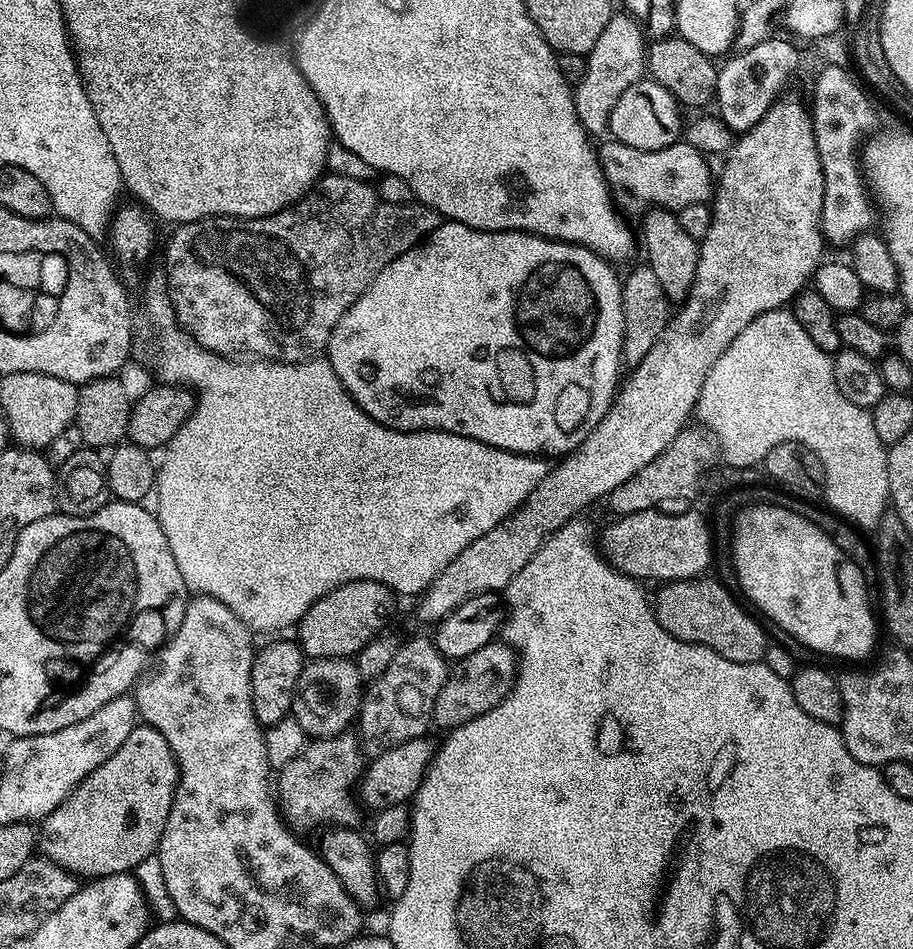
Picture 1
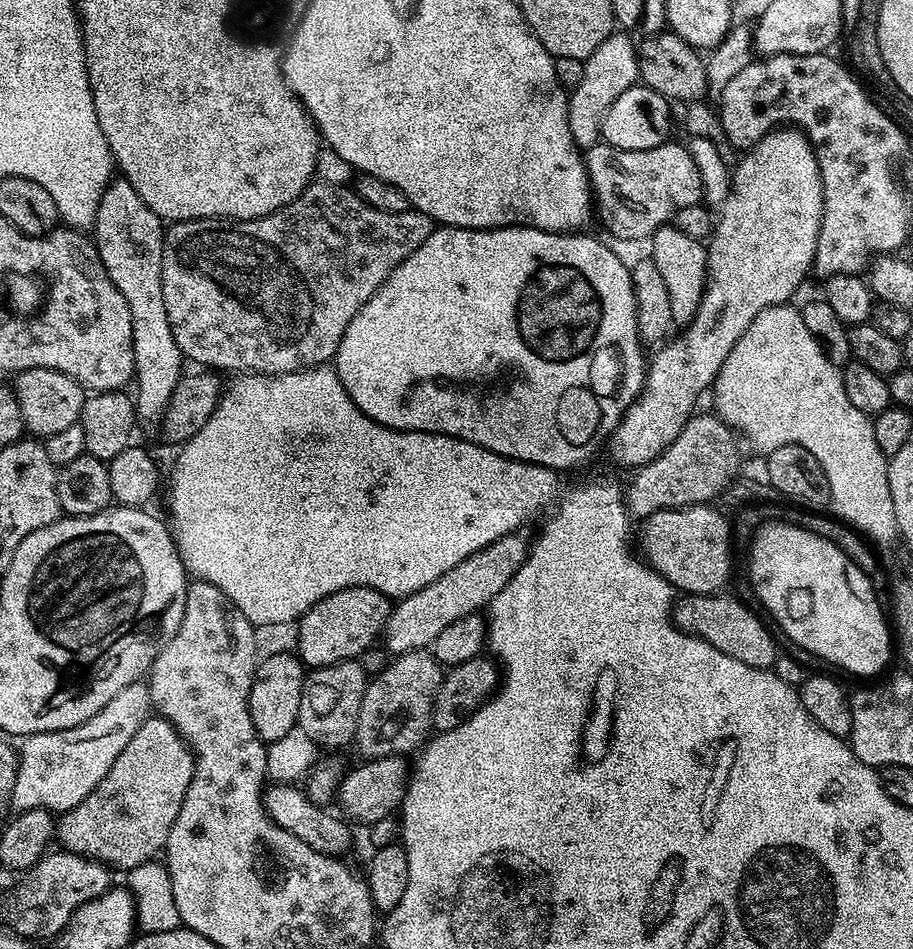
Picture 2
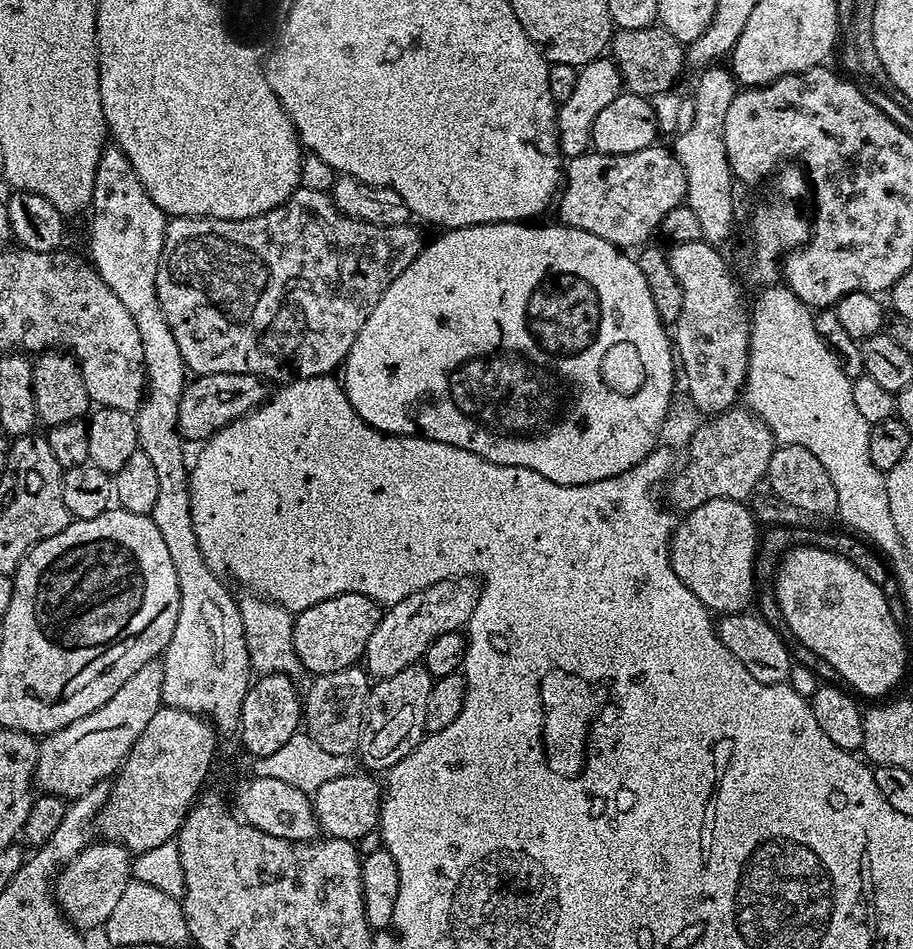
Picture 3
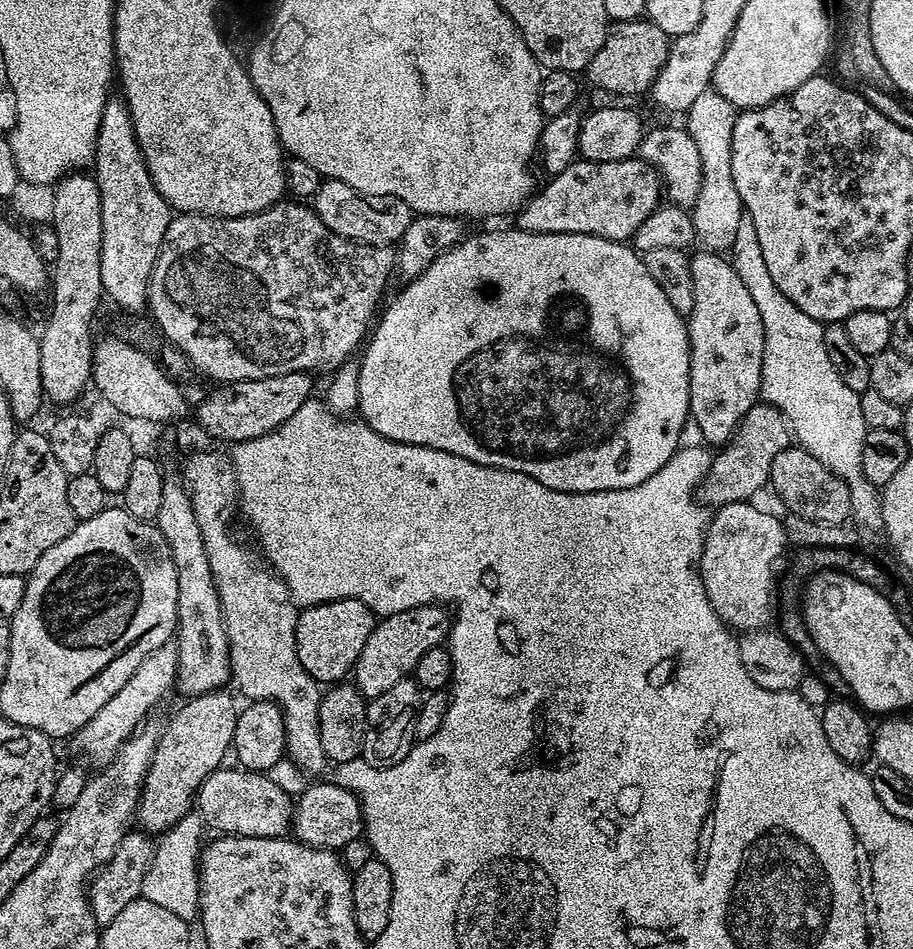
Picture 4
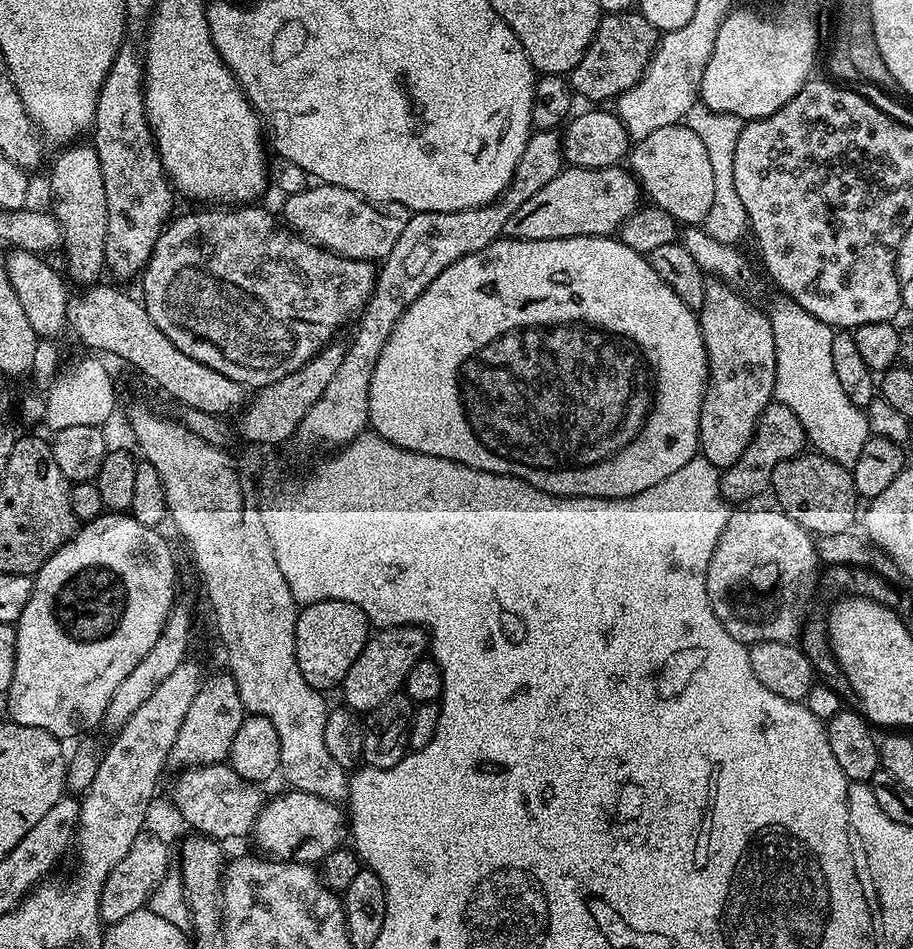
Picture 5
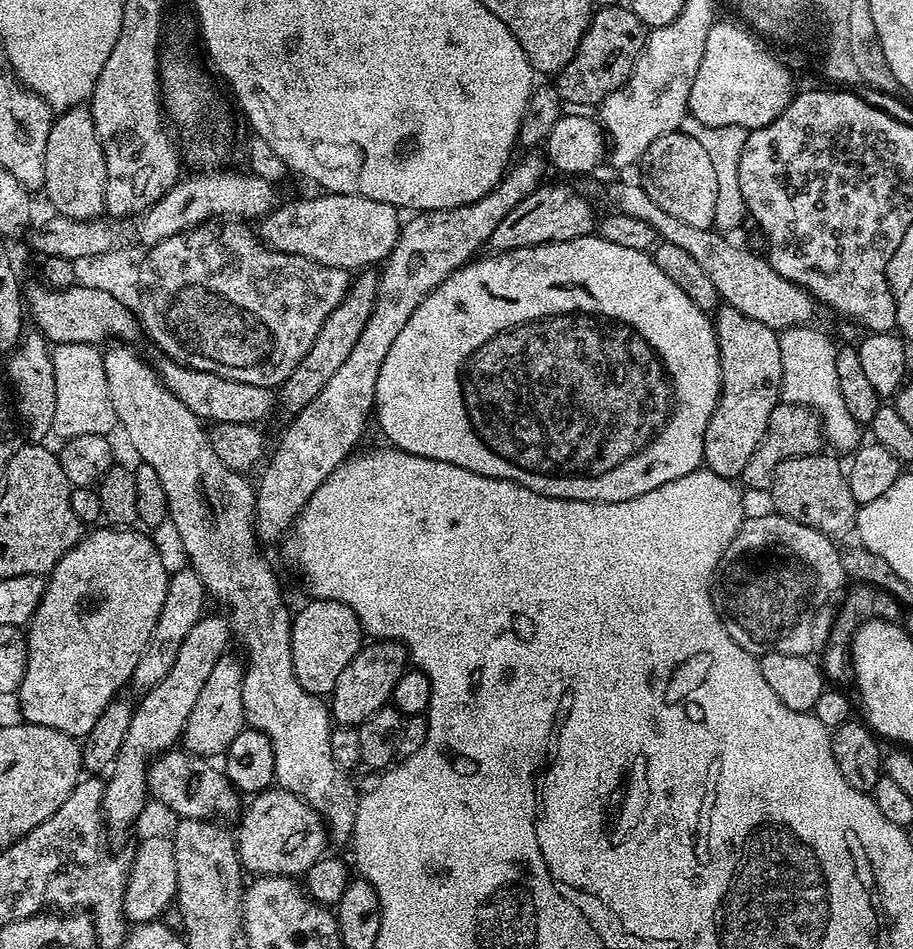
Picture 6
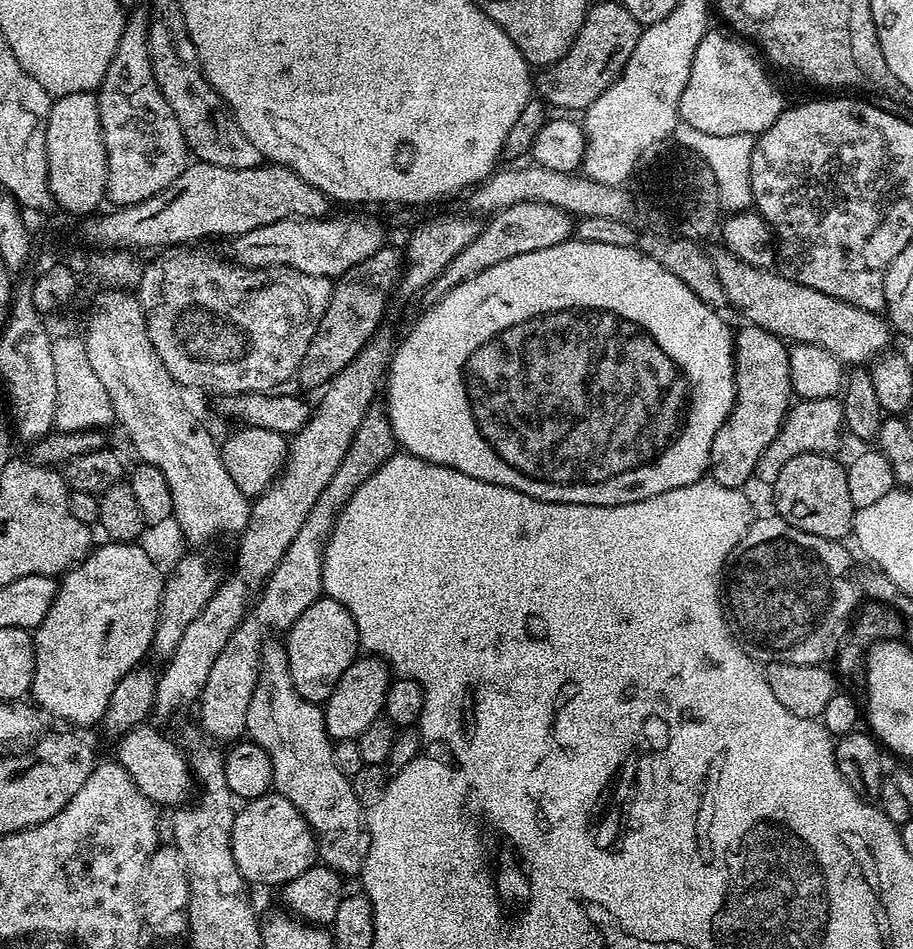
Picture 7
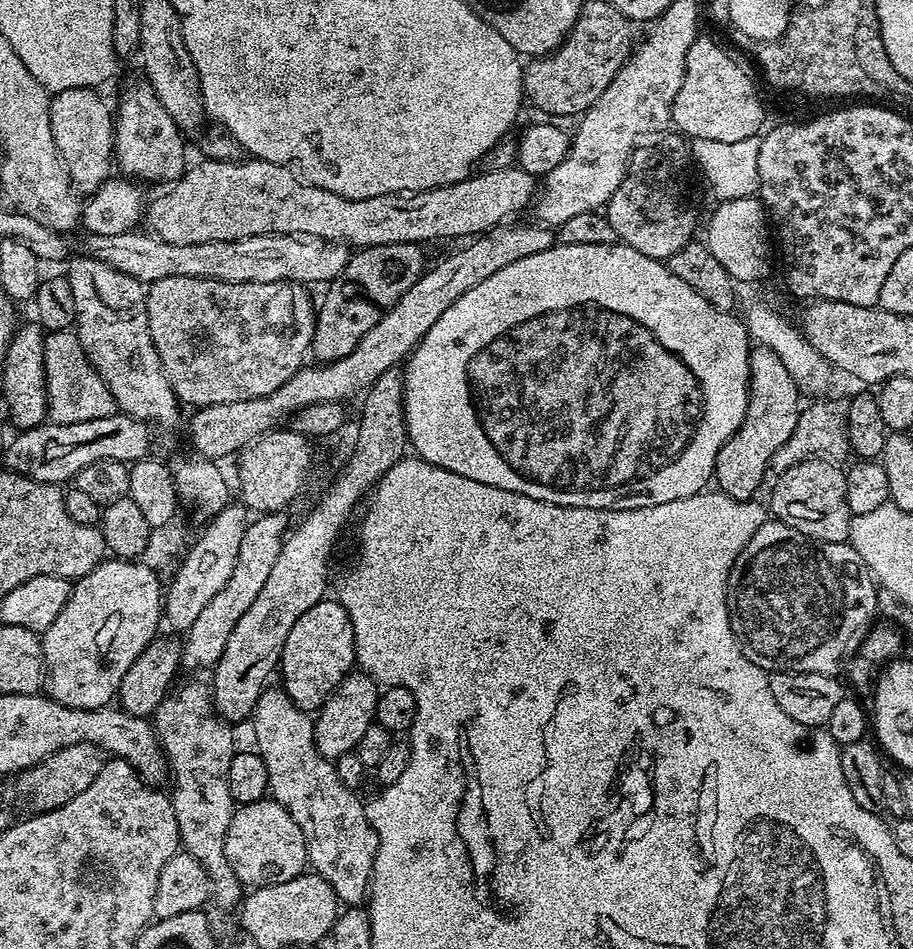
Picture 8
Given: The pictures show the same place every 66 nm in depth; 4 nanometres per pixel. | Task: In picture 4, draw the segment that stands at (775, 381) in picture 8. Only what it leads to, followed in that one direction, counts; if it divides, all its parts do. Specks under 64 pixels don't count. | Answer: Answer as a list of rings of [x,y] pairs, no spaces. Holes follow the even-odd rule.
[[[700,250],[700,253],[689,259],[690,278],[694,282],[694,304],[692,309],[686,313],[686,323],[688,326],[688,341],[690,342],[690,413],[691,423],[696,423],[696,428],[700,431],[699,439],[705,445],[723,446],[736,435],[737,428],[740,427],[742,418],[748,411],[758,403],[761,399],[760,383],[762,382],[762,358],[764,357],[764,331],[762,330],[762,314],[758,314],[758,306],[754,302],[754,298],[750,298],[750,290],[746,290],[746,282],[742,282],[742,278],[738,278],[738,274],[734,270],[731,259],[725,258],[721,253],[711,250]]]

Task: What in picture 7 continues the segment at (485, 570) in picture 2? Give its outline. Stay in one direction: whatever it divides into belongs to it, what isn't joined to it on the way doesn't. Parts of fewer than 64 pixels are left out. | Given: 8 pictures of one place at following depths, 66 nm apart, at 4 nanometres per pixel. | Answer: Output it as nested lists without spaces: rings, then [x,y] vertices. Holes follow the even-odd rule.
[[[371,654],[361,655],[338,678],[338,682],[332,687],[330,698],[325,700],[324,721],[328,737],[333,740],[355,740],[359,741],[360,736],[376,720],[381,719],[384,711],[384,699],[386,690],[390,683],[390,669],[388,663],[381,660],[379,656]]]

